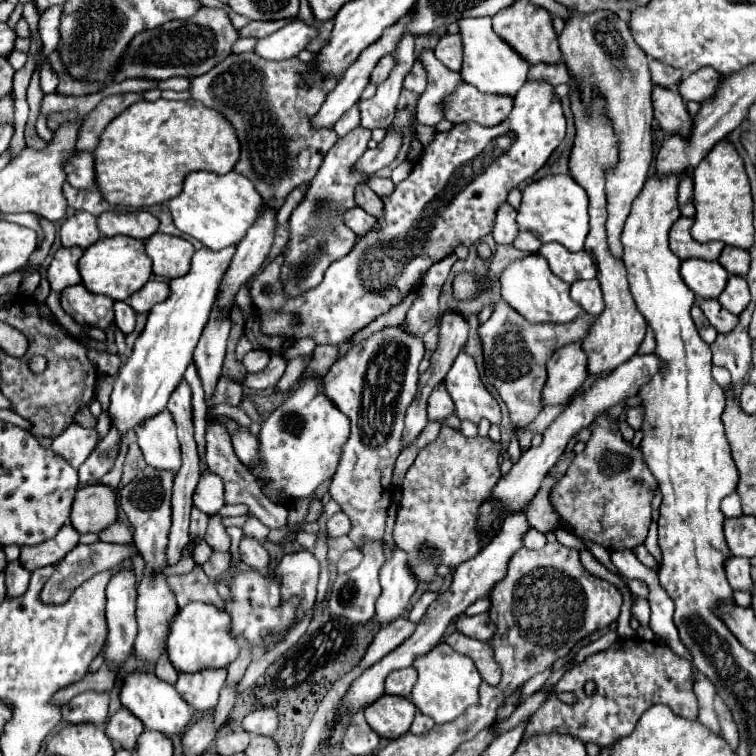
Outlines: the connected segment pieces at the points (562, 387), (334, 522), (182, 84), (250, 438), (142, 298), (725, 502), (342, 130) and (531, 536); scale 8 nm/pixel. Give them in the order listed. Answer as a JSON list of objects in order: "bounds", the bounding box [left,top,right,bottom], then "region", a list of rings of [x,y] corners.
[{"bounds":[544,343,588,405],"region":[[[568,343],[558,347],[558,351],[548,361],[548,381],[544,387],[544,403],[558,405],[566,403],[570,395],[582,387],[588,377],[588,363],[582,343]]]},{"bounds":[328,513,350,539],"region":[[[336,513],[336,515],[328,521],[328,535],[330,535],[330,539],[348,535],[348,531],[350,531],[350,519],[348,519],[344,513]]]},{"bounds":[156,77,188,91],"region":[[[170,77],[166,81],[160,81],[156,87],[158,89],[172,89],[172,91],[186,91],[188,89],[188,79],[186,77]]]},{"bounds":[232,431,256,465],"region":[[[236,431],[236,435],[232,435],[232,445],[244,465],[256,461],[256,437],[250,431]]]},{"bounds":[128,279,170,313],"region":[[[150,279],[140,291],[136,291],[136,295],[132,295],[128,299],[128,305],[136,311],[136,313],[148,313],[156,303],[162,303],[170,297],[170,287],[166,281],[158,281],[158,279]]]},{"bounds":[720,493,742,517],"region":[[[732,493],[732,495],[724,497],[724,499],[722,499],[722,505],[720,505],[720,509],[722,509],[722,513],[724,513],[726,517],[740,517],[740,515],[742,515],[740,497],[738,497],[736,493]]]},{"bounds":[334,103,360,138],"region":[[[358,103],[352,106],[342,117],[337,121],[334,126],[339,138],[344,137],[351,130],[360,125],[360,111],[358,109]]]},{"bounds":[522,529,546,549],"region":[[[528,529],[522,537],[522,545],[528,547],[528,549],[540,549],[540,547],[544,547],[544,543],[546,543],[544,533],[534,531],[534,529]]]}]

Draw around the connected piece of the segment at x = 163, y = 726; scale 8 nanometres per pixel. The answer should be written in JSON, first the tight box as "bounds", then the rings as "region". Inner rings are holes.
{"bounds":[120,671,192,737],"region":[[[132,671],[122,679],[120,703],[122,703],[122,707],[130,709],[130,713],[134,717],[138,717],[144,723],[146,729],[160,731],[160,733],[164,733],[168,737],[184,733],[186,725],[192,719],[192,709],[178,695],[176,687],[170,685],[168,681],[164,681],[164,679],[158,679],[154,673],[148,673],[148,671]]]}

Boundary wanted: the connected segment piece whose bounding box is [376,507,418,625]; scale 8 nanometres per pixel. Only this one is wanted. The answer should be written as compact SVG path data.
M397 507L387 509L386 529L383 541L392 549L392 557L380 569L382 593L376 599L376 617L378 617L378 621L382 625L390 623L392 619L398 619L404 613L404 609L406 609L406 605L408 605L408 601L414 595L416 585L418 585L416 575L408 567L406 553L402 549L398 549L392 539L396 515Z

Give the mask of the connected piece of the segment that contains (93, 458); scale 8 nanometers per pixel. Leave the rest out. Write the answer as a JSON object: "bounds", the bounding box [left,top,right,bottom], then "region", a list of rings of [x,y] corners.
{"bounds":[78,431,118,487],"region":[[[110,431],[88,455],[88,459],[78,467],[78,479],[80,487],[84,487],[90,481],[98,481],[102,475],[106,475],[112,469],[112,463],[118,455],[116,447],[116,433]]]}

